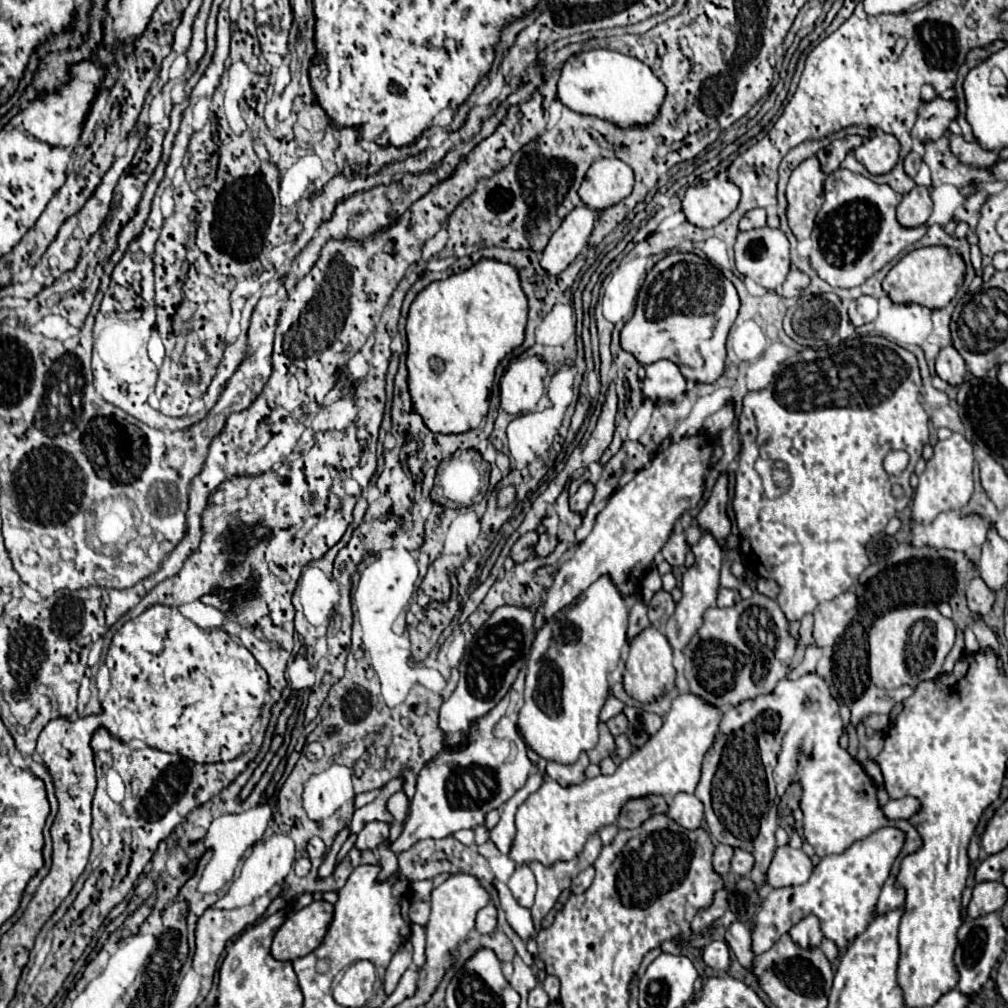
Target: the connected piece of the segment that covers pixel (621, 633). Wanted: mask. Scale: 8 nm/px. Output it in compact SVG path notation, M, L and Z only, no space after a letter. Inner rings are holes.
M605 574L573 606L553 614L537 630L527 660L525 706L519 712L519 728L541 758L573 764L581 752L597 744L599 710L609 694L607 672L617 666L627 642L627 614L627 600Z

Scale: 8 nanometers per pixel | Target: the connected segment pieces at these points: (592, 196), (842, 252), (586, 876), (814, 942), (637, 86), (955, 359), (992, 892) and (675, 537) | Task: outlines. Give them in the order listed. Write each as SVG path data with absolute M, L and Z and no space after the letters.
M599 158L579 186L579 198L591 210L605 210L633 190L633 170L619 158Z
M843 168L829 174L825 180L825 202L815 218L811 234L811 264L819 278L833 288L861 286L903 248L915 244L927 232L929 224L915 228L901 226L895 216L897 204L899 194L885 184L875 184L865 176Z
M589 866L589 868L583 870L581 874L577 874L577 876L573 878L573 882L571 882L571 892L573 892L573 894L581 894L581 892L585 892L585 890L591 886L593 876L595 876L593 866Z
M809 914L809 918L803 918L801 922L797 922L797 926L793 926L793 930L789 930L789 934L801 948L819 946L821 938L823 938L817 916L813 916L813 914Z
M597 48L575 54L563 64L557 96L567 108L577 114L597 116L619 128L629 128L655 122L659 108L665 100L665 86L651 72L651 68L637 58L625 56L615 50Z
M949 346L945 350L939 352L937 356L937 374L949 382L951 386L959 386L967 374L967 366L965 366L965 360L959 356L959 352Z
M979 882L973 888L973 896L967 906L967 916L977 918L981 914L999 912L1005 902L1007 902L1007 888L1001 882Z
M671 534L667 544L663 546L661 554L671 566L683 566L685 564L685 554L689 552L689 548L691 546L687 544L685 534Z

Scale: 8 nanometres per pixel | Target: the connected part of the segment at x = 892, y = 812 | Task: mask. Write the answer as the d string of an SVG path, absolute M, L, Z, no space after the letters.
M911 796L907 798L901 798L901 800L889 800L885 806L883 806L883 814L889 818L889 820L899 820L899 818L909 818L913 816L917 810L919 810L919 802Z

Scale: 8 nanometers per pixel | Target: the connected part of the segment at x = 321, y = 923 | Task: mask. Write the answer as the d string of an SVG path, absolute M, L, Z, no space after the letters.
M317 900L285 918L273 938L271 956L275 960L295 960L313 952L323 942L331 916L333 906L325 900Z

